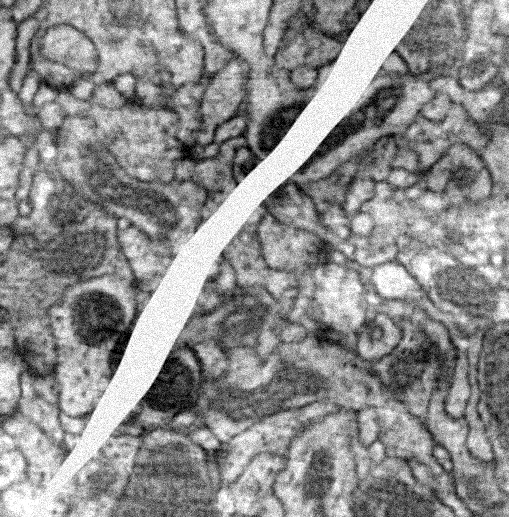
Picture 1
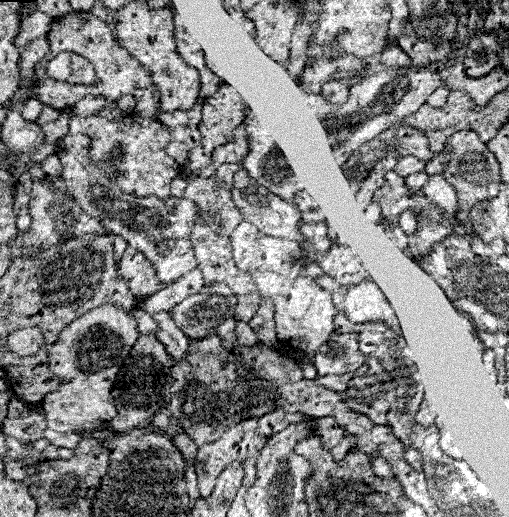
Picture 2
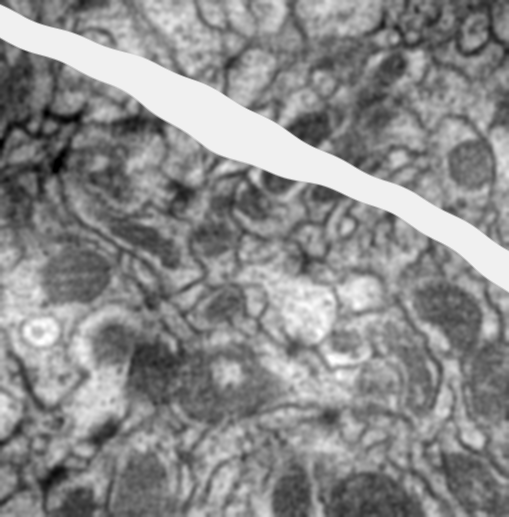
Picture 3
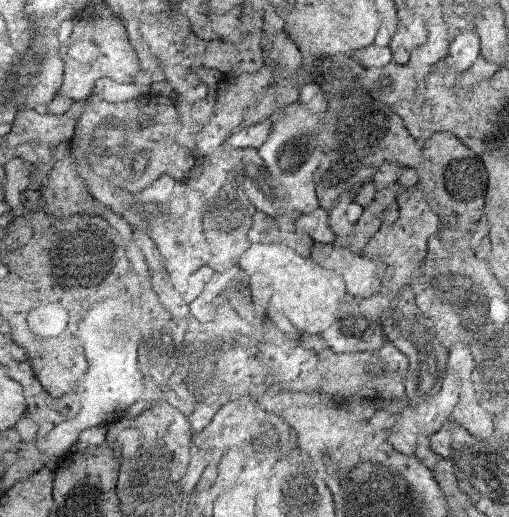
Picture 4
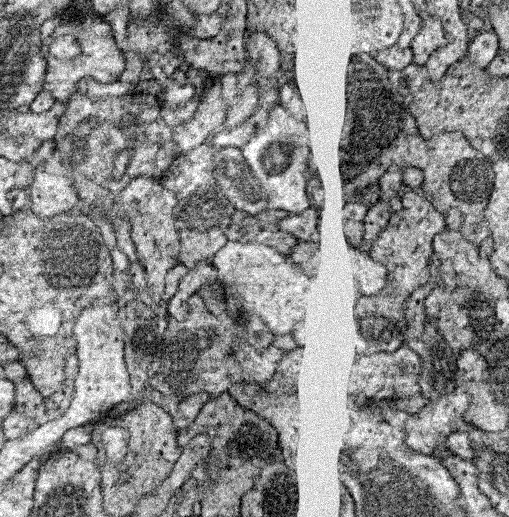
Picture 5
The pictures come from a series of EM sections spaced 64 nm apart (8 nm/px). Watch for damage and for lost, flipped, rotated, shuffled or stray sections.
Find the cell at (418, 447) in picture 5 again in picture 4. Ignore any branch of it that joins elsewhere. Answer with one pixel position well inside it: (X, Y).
(436, 411)

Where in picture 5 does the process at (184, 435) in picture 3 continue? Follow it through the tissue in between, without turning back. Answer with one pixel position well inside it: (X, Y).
(189, 408)

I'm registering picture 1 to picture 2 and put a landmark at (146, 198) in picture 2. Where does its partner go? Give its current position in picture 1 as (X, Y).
(150, 181)

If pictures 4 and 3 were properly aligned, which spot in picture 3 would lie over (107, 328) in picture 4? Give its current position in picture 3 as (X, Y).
(101, 339)

